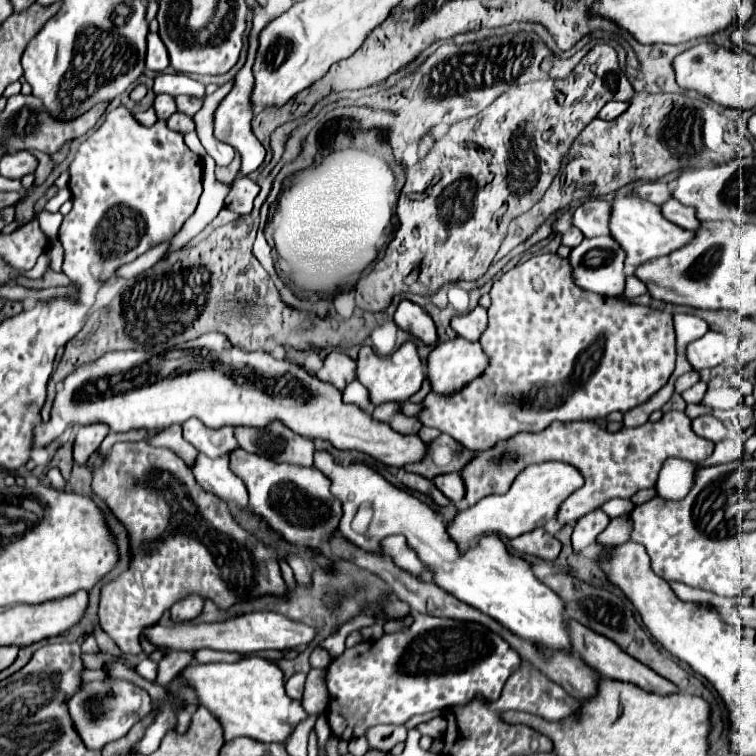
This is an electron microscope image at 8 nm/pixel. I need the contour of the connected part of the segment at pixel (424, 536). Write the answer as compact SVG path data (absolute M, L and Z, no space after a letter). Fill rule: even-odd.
M316 451L312 467L322 471L332 481L330 491L342 503L344 511L338 531L346 539L352 539L354 545L362 547L364 551L378 551L382 539L394 533L402 533L408 547L414 549L414 553L426 567L430 567L430 573L434 573L432 581L438 587L490 615L500 625L514 631L514 635L540 645L548 655L558 649L570 651L570 635L566 627L568 617L564 615L562 601L558 599L558 595L554 595L554 591L546 589L544 583L534 577L530 565L522 557L508 553L498 535L484 535L476 545L470 547L470 551L460 553L456 543L450 541L452 537L448 535L446 523L442 521L438 511L434 511L428 503L420 501L412 493L388 483L378 471L370 469L368 465L352 463L344 467L336 463L328 451ZM362 501L370 503L374 515L368 529L364 533L356 533L352 529L352 519Z

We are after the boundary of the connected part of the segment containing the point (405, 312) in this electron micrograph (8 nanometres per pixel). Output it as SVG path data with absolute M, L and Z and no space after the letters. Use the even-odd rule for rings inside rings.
M402 301L398 305L394 323L402 331L420 339L424 345L436 345L436 341L438 341L438 333L436 333L436 325L434 325L432 317L412 301Z

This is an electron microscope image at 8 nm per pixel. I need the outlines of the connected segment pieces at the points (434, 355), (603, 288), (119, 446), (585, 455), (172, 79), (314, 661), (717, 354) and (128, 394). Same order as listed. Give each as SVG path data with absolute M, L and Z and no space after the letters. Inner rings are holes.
M462 337L454 341L438 343L430 355L426 365L426 379L430 387L438 395L452 395L466 387L474 377L482 375L486 367L486 353L480 343L470 343Z
M610 235L584 239L570 253L570 263L572 263L572 269L574 269L576 283L580 287L584 287L586 291L594 291L594 293L606 295L606 297L614 297L614 295L624 293L624 279L626 279L626 275L624 275L624 259L626 259L626 251Z
M146 441L114 443L112 453L104 459L102 467L94 471L92 487L130 533L132 565L116 581L102 587L98 611L102 629L114 639L122 653L140 655L140 631L150 623L158 623L166 609L190 595L210 599L218 605L218 609L228 609L234 603L250 601L264 595L288 595L286 583L276 563L276 553L260 539L254 537L252 541L252 535L236 523L228 505L220 497L204 491L196 483L190 467L182 463L182 459L178 459L178 455L174 455L172 451L150 447L150 443Z
M668 411L658 423L648 421L634 429L622 427L616 433L610 433L592 421L558 421L540 433L514 435L514 439L506 439L492 449L478 453L464 467L462 477L466 483L466 501L468 505L476 505L488 495L506 493L516 475L532 463L564 461L578 467L586 479L586 483L574 491L558 511L558 517L564 523L576 523L582 515L602 507L614 497L630 499L640 489L654 487L658 471L668 457L680 457L694 463L710 457L714 443L698 437L690 423L692 421L682 411Z
M160 73L160 75L156 75L154 91L166 93L172 97L178 97L178 95L204 97L204 85L200 81L190 79L188 75L182 75L182 73Z
M316 647L314 651L312 651L312 655L310 655L310 665L312 667L326 667L328 663L330 663L330 655L328 655L328 651L326 649L322 649L322 647Z
M708 331L704 337L700 337L688 345L686 355L688 355L688 361L692 363L692 367L696 371L700 371L700 369L716 367L716 365L724 363L726 351L728 351L728 347L726 347L724 333Z
M220 345L210 349L206 369L194 369L190 373L164 379L152 379L148 353L142 351L108 353L106 357L80 367L66 377L66 383L56 393L50 421L38 423L34 445L52 443L66 431L68 425L102 421L110 425L112 431L120 433L130 429L160 429L172 423L184 423L190 417L200 419L212 429L220 429L224 425L264 427L266 423L280 419L302 437L326 439L336 449L360 451L392 467L420 463L428 451L428 443L424 443L418 435L402 435L388 423L372 419L370 411L364 411L354 403L344 403L342 393L332 383L322 383L300 365L286 359L278 361L264 351L244 353L240 349L226 349ZM238 369L250 369L252 379L236 383L232 375L236 375Z

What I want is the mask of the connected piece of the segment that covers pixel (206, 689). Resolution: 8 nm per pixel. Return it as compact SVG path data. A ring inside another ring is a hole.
M258 655L238 663L192 663L180 671L180 677L194 689L198 703L220 721L224 741L252 737L264 743L284 743L294 725L306 717L302 703L286 695L282 671Z

